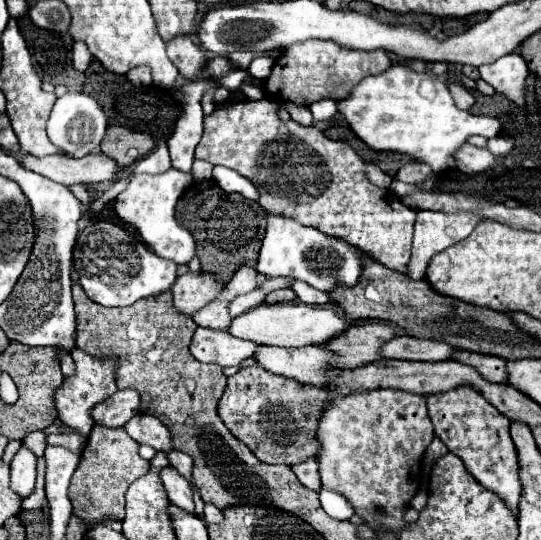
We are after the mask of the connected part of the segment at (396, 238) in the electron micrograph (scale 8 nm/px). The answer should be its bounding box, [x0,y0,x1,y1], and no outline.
[195,99,417,275]

